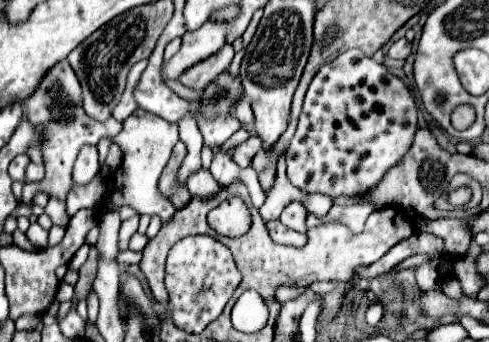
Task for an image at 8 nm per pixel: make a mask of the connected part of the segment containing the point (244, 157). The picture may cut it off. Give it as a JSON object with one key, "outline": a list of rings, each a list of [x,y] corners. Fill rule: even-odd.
{"outline":[[[251,136],[249,140],[237,144],[231,152],[233,162],[237,162],[239,166],[249,166],[251,158],[261,150],[261,140],[257,140],[257,136]]]}

